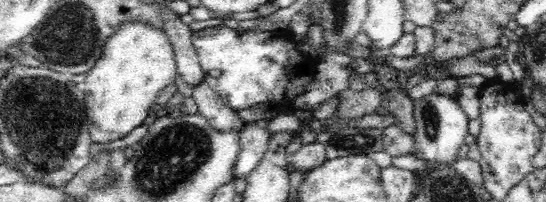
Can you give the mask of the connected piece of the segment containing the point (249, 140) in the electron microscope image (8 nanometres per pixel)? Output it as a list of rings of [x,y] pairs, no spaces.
[[[262,121],[248,123],[244,131],[240,131],[240,153],[232,168],[234,182],[242,177],[248,177],[254,171],[267,150],[271,135]]]

